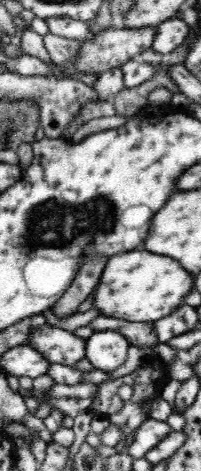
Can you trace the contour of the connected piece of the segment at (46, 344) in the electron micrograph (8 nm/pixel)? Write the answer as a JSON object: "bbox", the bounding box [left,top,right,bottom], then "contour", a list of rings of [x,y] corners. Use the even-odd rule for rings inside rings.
{"bbox":[29,323,86,367],"contour":[[[45,323],[31,333],[29,344],[39,350],[49,363],[74,367],[81,359],[86,358],[85,341],[65,327],[55,327]]]}

